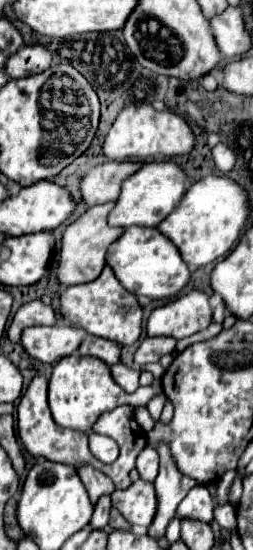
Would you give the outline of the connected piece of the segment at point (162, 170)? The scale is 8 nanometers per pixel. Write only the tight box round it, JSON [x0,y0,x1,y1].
[109,162,187,228]

